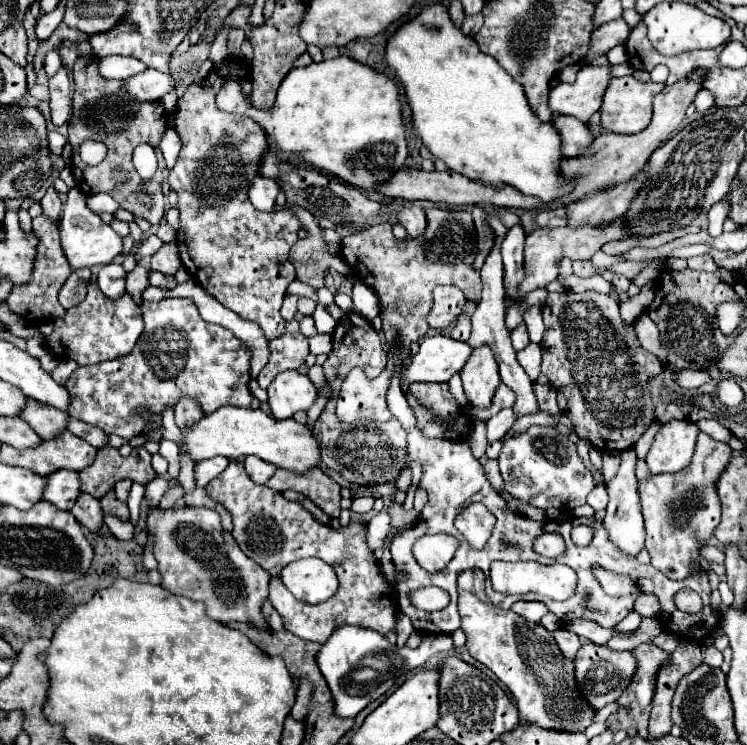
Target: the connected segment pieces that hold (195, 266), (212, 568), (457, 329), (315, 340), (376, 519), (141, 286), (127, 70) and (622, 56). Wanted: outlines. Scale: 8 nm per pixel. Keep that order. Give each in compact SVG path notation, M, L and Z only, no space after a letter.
M228 57L224 63L216 63L202 83L188 85L184 95L176 101L174 129L182 141L182 149L176 165L170 169L168 181L172 191L176 191L178 179L178 211L180 211L178 253L188 273L200 285L204 285L204 289L210 295L214 295L224 307L238 313L242 319L258 323L266 339L276 339L284 333L286 325L286 321L280 315L284 291L288 283L296 279L294 267L288 261L288 253L292 245L298 241L298 231L302 229L302 223L294 213L262 213L254 209L254 205L248 201L248 185L252 181L250 177L260 175L258 171L260 161L264 159L270 145L268 139L264 137L264 131L260 129L260 125L256 125L254 119L218 109L216 95L228 79L238 81L242 87L242 95L250 101L252 95L250 69L246 61L238 57Z
M154 507L148 511L146 517L146 529L148 535L152 535L152 553L158 561L158 571L162 575L162 587L172 591L174 595L184 595L192 601L202 601L206 605L206 615L220 623L242 621L250 623L256 629L270 629L266 623L266 617L262 613L262 603L268 599L268 583L270 573L262 569L258 563L254 563L250 557L244 555L232 533L224 531L220 525L220 515L212 509L198 509L198 507L172 507L172 509L160 509Z
M462 313L456 319L456 323L450 329L450 335L452 335L452 339L460 339L460 341L466 341L470 337L470 317L468 317L468 313Z
M320 333L320 335L314 335L310 339L310 353L312 355L328 355L332 349L332 337L326 335L326 333Z
M380 511L378 515L374 515L368 523L368 545L372 545L372 549L378 549L380 543L384 541L386 533L388 533L388 525L390 525L390 515L388 511Z
M136 265L128 275L126 275L126 291L128 295L134 299L134 303L142 305L142 291L150 285L148 281L148 269L144 269L142 265Z
M108 55L98 59L98 73L104 79L124 79L130 75L136 75L144 71L146 67L142 61L136 61L132 57L122 57L122 55Z
M618 45L618 47L610 49L606 57L608 57L610 65L618 65L618 63L624 63L624 61L628 59L628 55L626 55L626 49L624 49L624 45Z

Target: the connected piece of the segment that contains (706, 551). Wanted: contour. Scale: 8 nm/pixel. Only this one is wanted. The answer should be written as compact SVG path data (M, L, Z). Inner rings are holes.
M706 545L702 549L702 557L710 563L718 563L718 565L724 565L724 551L720 551L718 547L712 547L712 545Z

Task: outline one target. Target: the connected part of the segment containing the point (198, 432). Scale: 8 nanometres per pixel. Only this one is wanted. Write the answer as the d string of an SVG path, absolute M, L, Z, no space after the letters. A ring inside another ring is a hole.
M224 405L210 415L204 415L200 421L184 427L180 453L190 457L192 461L212 459L216 455L222 455L228 459L256 455L268 463L274 463L276 467L294 469L294 471L310 469L320 461L318 441L312 437L306 425L300 425L294 419L278 421L266 415L262 409L254 411L254 409L242 409L232 405Z

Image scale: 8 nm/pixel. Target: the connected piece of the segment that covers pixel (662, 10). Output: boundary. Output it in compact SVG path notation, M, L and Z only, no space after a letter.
M658 3L640 19L648 27L650 43L664 55L676 55L692 49L712 49L724 45L730 37L730 27L718 17L712 17L688 3Z

